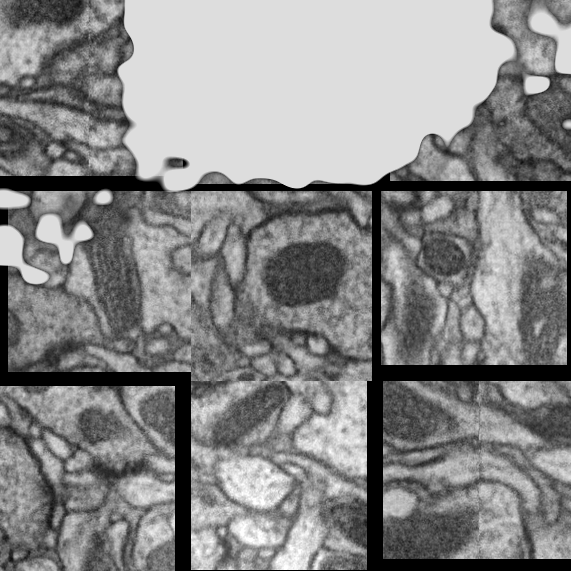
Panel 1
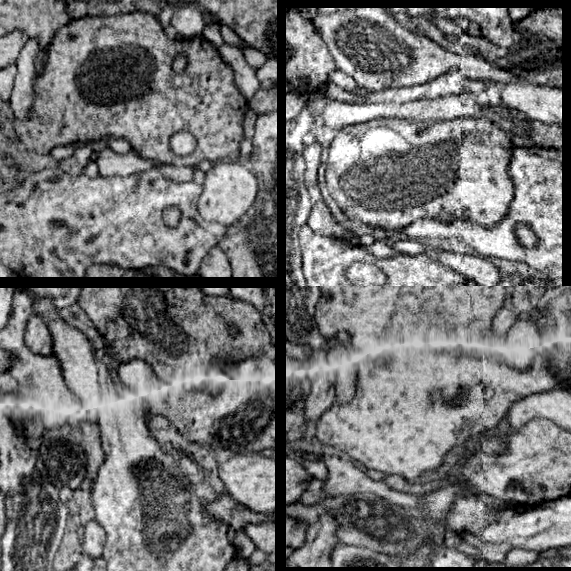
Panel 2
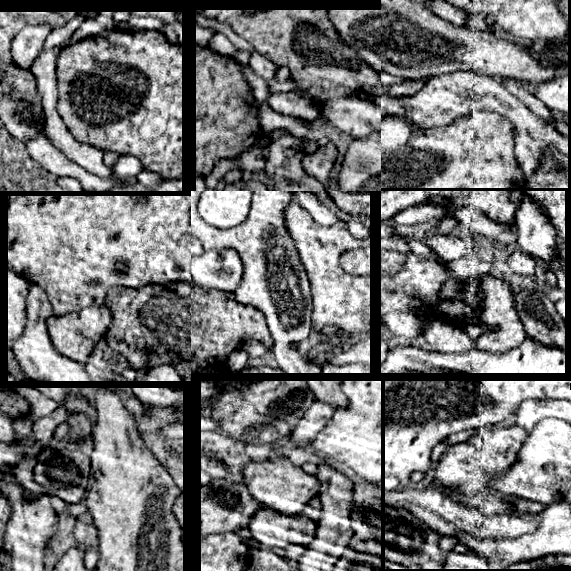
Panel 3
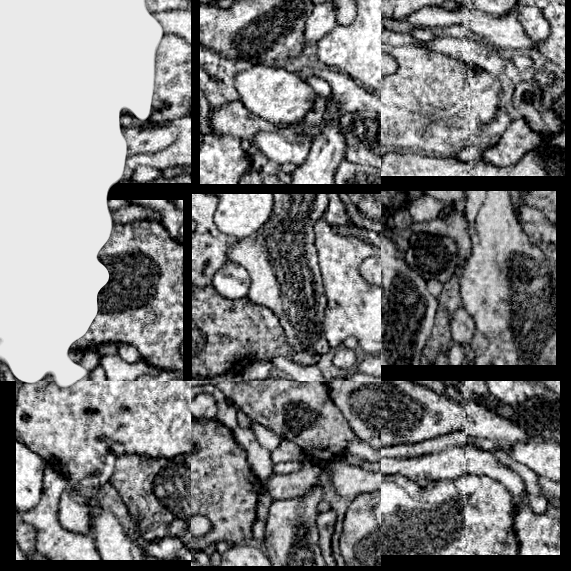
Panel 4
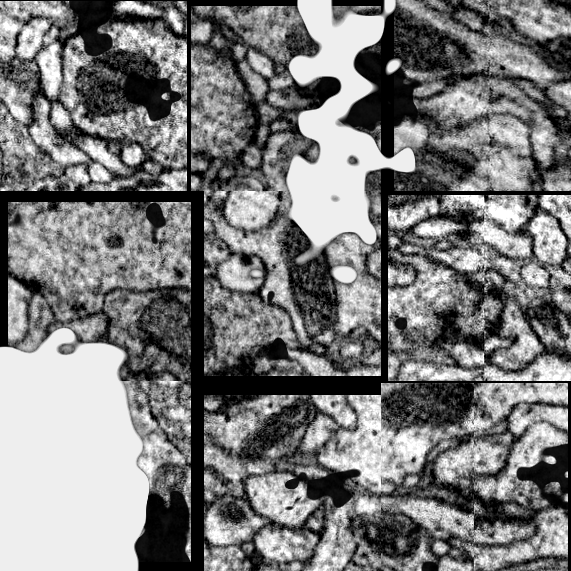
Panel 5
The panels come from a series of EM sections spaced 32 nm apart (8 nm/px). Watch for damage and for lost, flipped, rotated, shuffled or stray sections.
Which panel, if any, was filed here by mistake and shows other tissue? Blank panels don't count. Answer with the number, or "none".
none

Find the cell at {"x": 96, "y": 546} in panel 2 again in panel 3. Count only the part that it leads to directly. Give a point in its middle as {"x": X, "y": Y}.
{"x": 85, "y": 533}

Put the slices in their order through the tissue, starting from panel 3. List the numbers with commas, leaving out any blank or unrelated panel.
3, 5, 1, 4, 2

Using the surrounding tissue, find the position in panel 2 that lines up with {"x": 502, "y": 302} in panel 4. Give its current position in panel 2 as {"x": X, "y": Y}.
{"x": 133, "y": 510}

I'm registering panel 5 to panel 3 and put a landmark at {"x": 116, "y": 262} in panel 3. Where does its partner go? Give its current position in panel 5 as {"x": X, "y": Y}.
{"x": 115, "y": 268}

